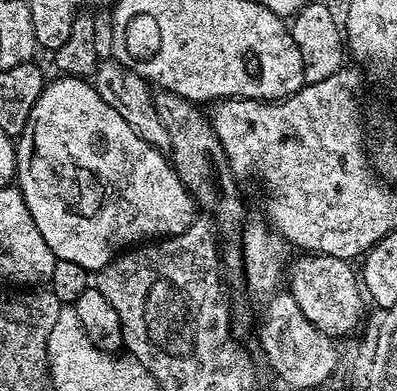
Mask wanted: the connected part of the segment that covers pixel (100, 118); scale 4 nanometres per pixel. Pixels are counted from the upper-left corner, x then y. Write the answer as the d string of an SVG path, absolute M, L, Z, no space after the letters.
M60 75L57 79L59 80L53 81L52 84L51 81L44 83L41 98L37 98L37 106L33 106L29 125L31 161L28 162L27 168L20 167L17 172L19 193L25 198L25 206L29 206L29 214L33 214L33 222L37 222L37 230L41 230L41 238L45 238L49 250L53 250L55 259L75 262L77 265L86 268L88 273L94 274L105 267L110 260L115 259L116 256L132 246L139 246L144 242L155 242L160 238L179 236L182 232L188 232L191 225L196 223L197 205L194 196L179 181L179 175L176 174L172 161L160 149L149 146L149 142L140 138L131 129L129 122L125 122L125 118L121 118L121 114L117 114L117 110L113 110L113 106L109 106L109 102L105 102L105 98L101 98L101 94L97 94L94 83L77 76Z

